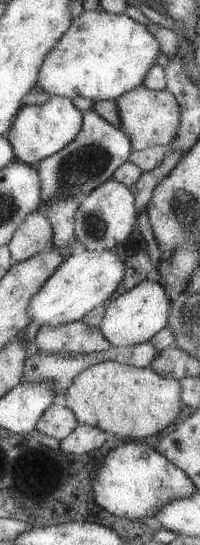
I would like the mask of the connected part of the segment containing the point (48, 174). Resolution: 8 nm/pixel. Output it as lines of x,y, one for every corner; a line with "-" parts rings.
85,111
83,129
76,140
64,147
63,151
37,165
44,187
44,206
52,205
52,201
60,197
83,198
88,195
90,191
113,178
115,172
130,160
133,151
131,138
123,130
108,123
98,113

